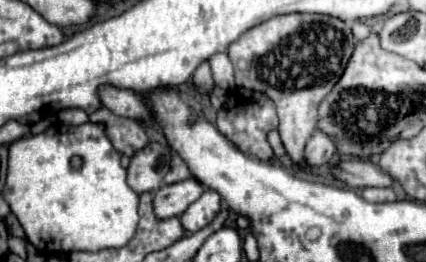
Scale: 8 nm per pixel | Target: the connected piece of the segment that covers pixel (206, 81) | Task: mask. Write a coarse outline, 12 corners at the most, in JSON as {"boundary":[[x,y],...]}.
{"boundary":[[198,65],[194,83],[198,91],[214,87],[210,65]]}

